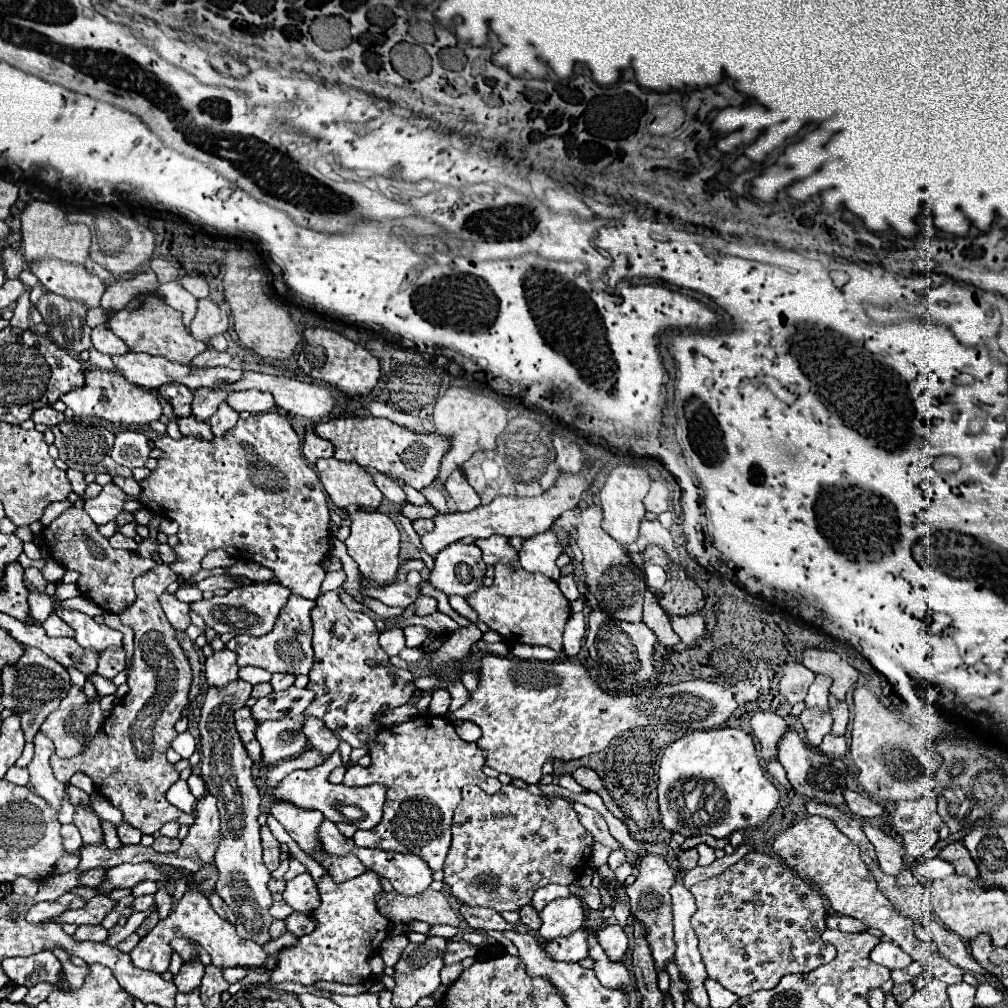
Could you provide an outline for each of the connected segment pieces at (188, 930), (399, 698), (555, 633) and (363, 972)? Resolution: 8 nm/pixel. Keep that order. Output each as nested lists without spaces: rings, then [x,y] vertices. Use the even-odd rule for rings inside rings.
[[[187,890],[183,898],[175,904],[175,908],[169,912],[165,920],[159,920],[157,926],[139,940],[139,944],[130,952],[130,957],[137,968],[151,970],[157,974],[163,974],[169,968],[171,960],[171,946],[169,942],[173,938],[195,938],[205,952],[209,952],[213,966],[217,968],[227,968],[227,966],[261,966],[265,962],[265,952],[261,950],[259,944],[253,944],[251,940],[245,940],[237,936],[235,926],[227,920],[223,920],[217,912],[213,912],[213,906],[209,904],[207,896],[197,892],[197,890]]]
[[[325,592],[317,598],[317,606],[311,612],[313,620],[313,650],[315,662],[309,672],[307,688],[315,692],[315,700],[303,712],[303,716],[313,716],[325,722],[325,726],[339,736],[339,740],[351,744],[351,748],[361,748],[377,742],[377,730],[381,730],[379,716],[389,710],[407,704],[415,694],[415,678],[409,670],[401,670],[389,662],[389,654],[379,648],[379,630],[375,622],[365,612],[351,612],[337,596],[337,592]]]
[[[495,564],[493,586],[479,588],[467,598],[467,602],[479,612],[479,618],[507,642],[539,644],[557,652],[563,650],[563,628],[571,614],[571,606],[555,580],[543,574],[525,572],[523,568],[511,570],[507,564]]]
[[[325,870],[317,882],[317,888],[321,896],[321,904],[313,910],[317,926],[311,934],[297,938],[297,944],[279,950],[279,962],[269,978],[271,984],[295,982],[311,986],[317,980],[361,984],[373,976],[369,960],[379,952],[379,946],[389,936],[391,926],[391,922],[377,912],[375,896],[383,892],[381,876],[367,870],[337,884]]]

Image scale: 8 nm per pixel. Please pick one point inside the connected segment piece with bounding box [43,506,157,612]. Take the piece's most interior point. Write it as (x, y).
(108, 581)

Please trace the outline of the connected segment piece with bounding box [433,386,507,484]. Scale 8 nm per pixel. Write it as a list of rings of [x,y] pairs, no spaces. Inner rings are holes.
[[[453,386],[437,400],[435,412],[433,412],[433,422],[435,422],[435,430],[449,440],[449,450],[441,460],[441,470],[439,470],[439,478],[437,478],[443,484],[449,478],[449,474],[453,470],[461,468],[459,464],[463,464],[473,452],[495,448],[497,436],[507,426],[507,410],[489,396],[475,394],[467,388]]]

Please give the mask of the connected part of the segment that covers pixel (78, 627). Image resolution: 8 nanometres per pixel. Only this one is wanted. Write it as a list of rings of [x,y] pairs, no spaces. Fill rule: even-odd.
[[[59,608],[55,614],[75,630],[75,640],[81,644],[81,648],[93,648],[95,652],[103,652],[107,648],[121,648],[123,644],[121,632],[111,630],[105,624],[97,624],[91,616],[79,610]]]

